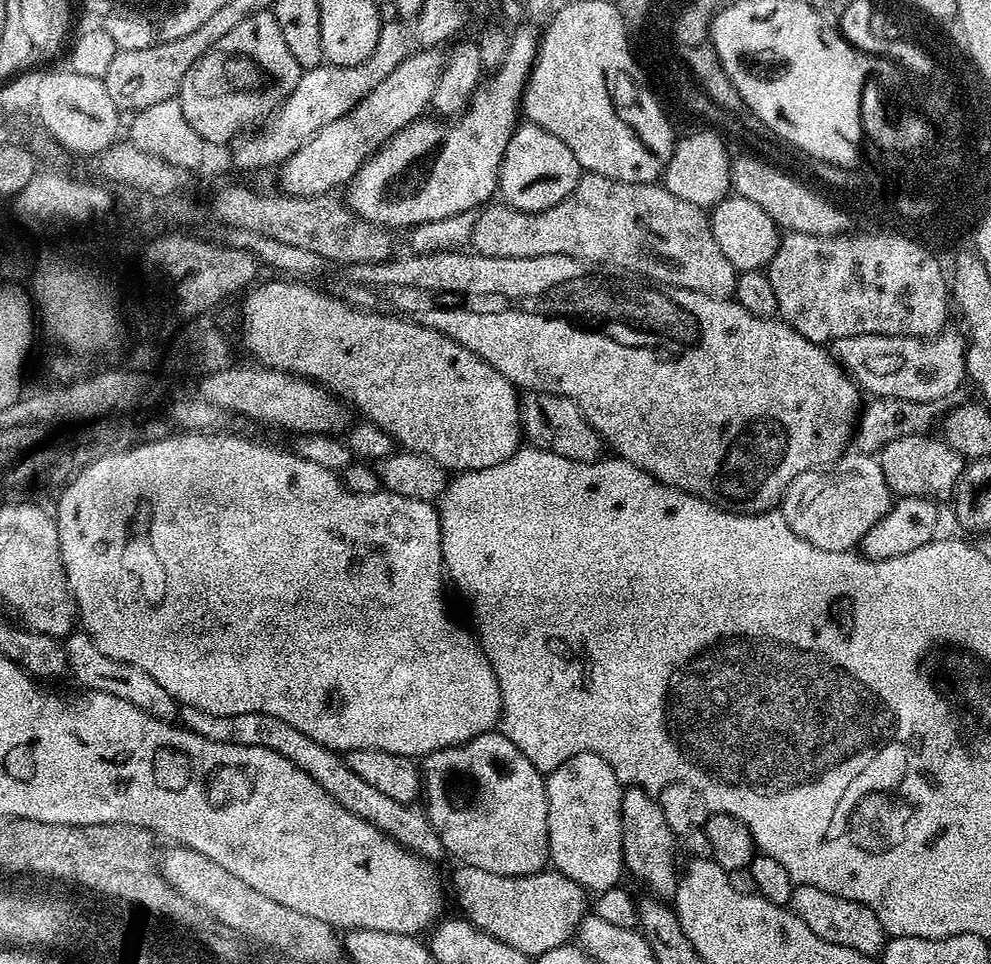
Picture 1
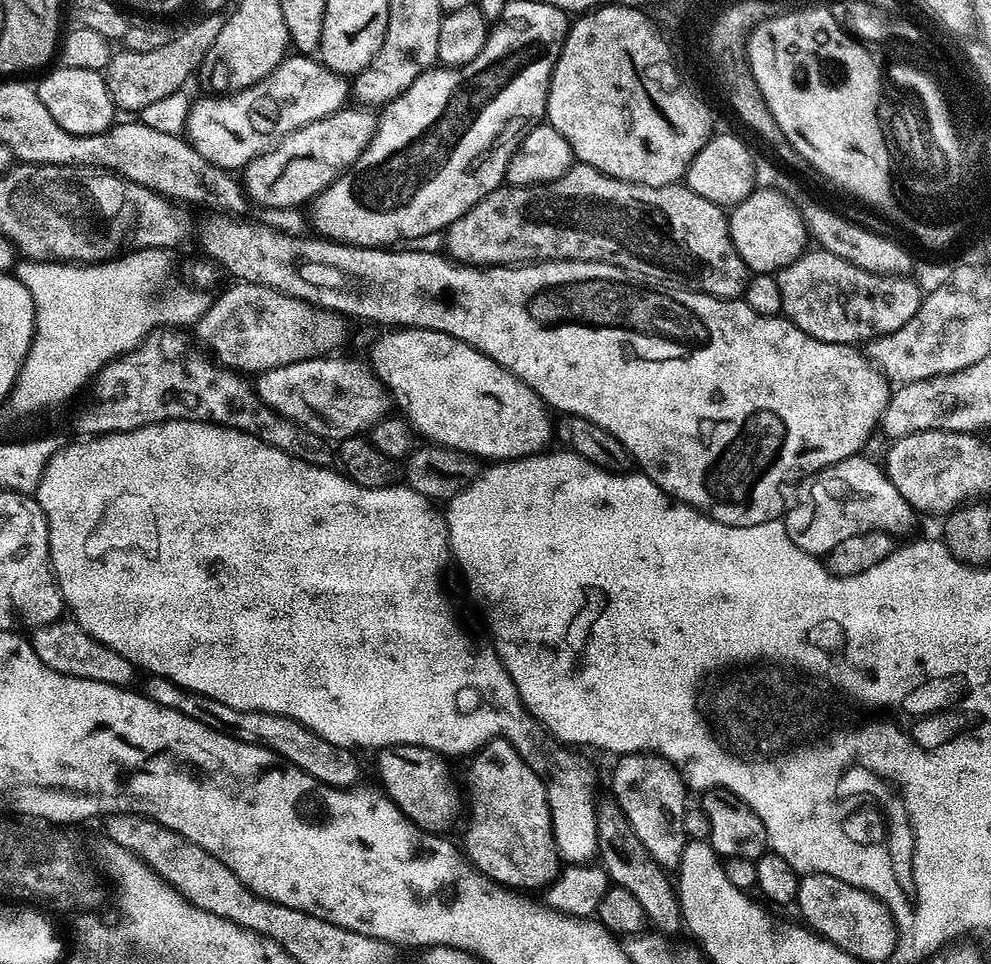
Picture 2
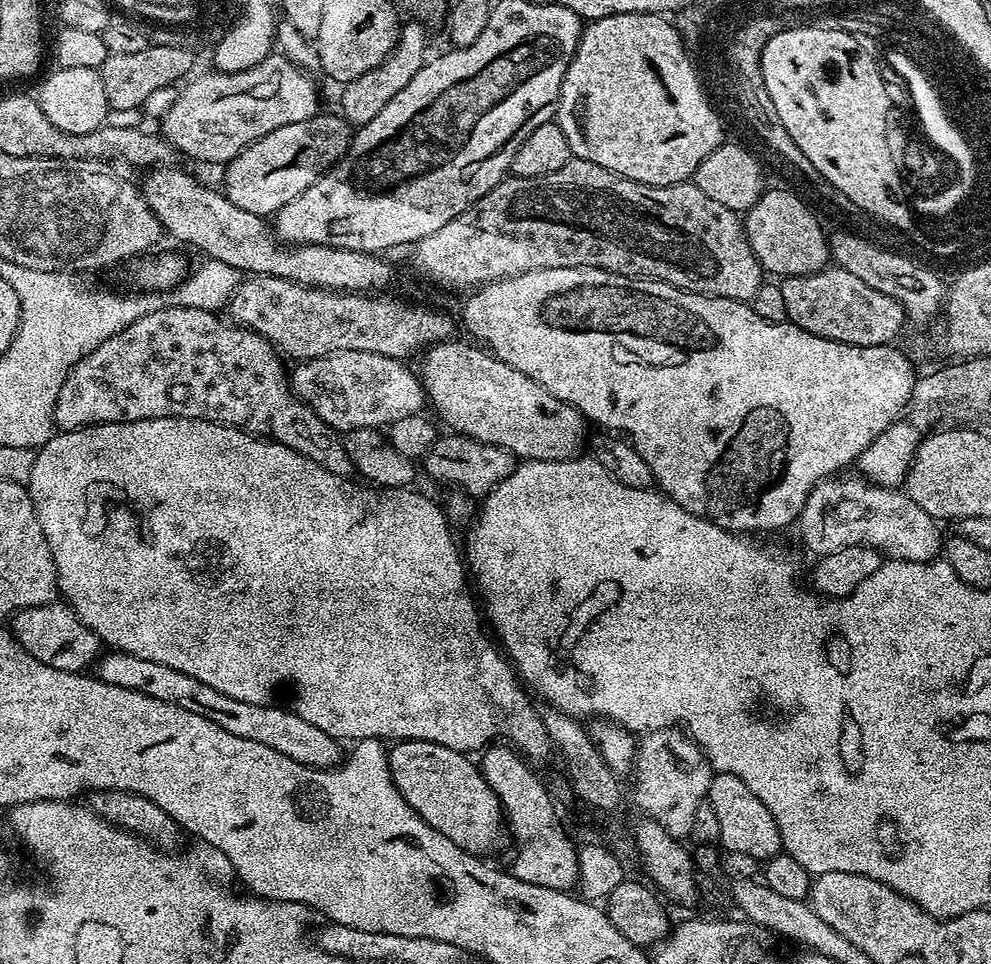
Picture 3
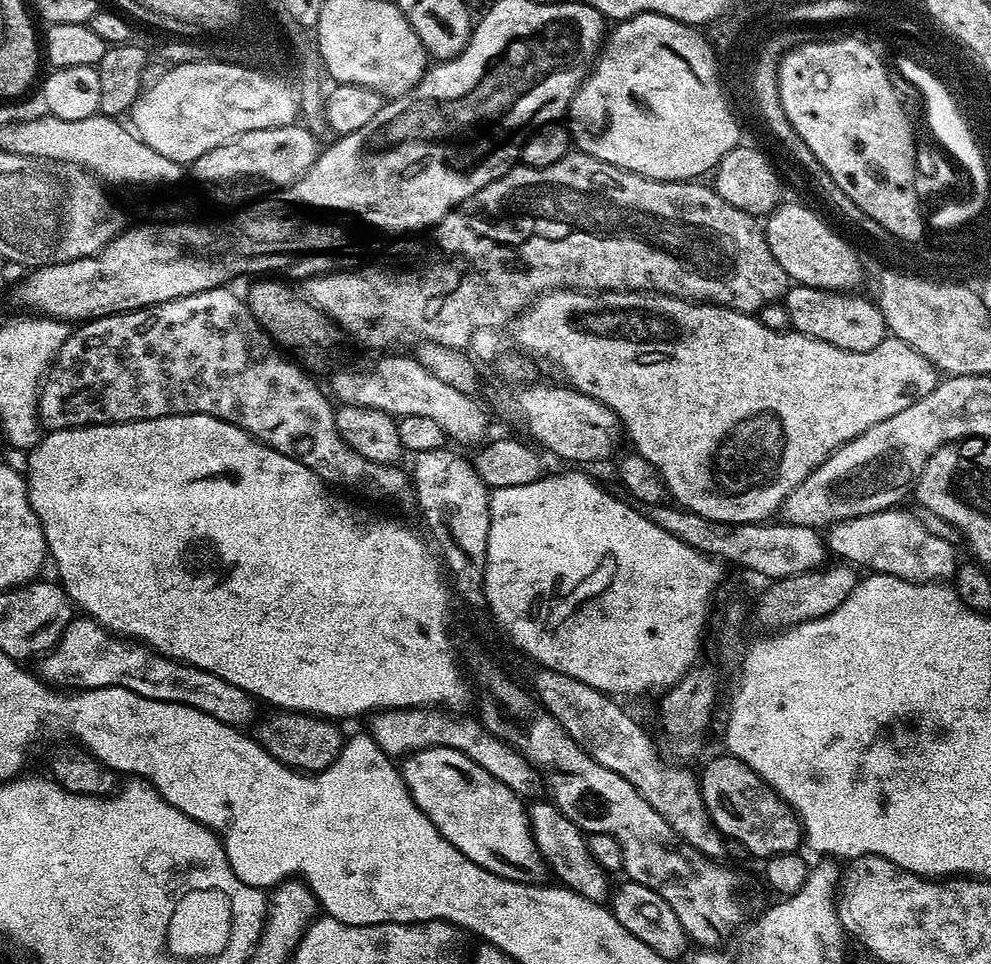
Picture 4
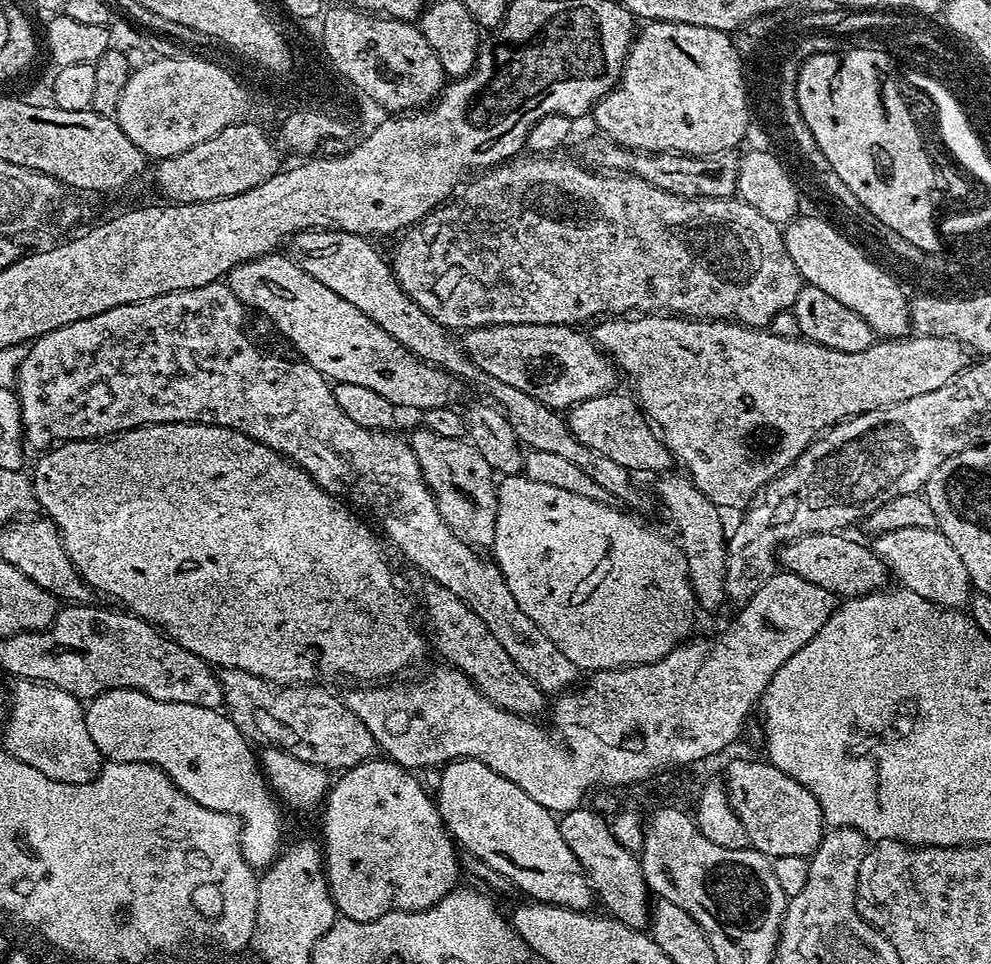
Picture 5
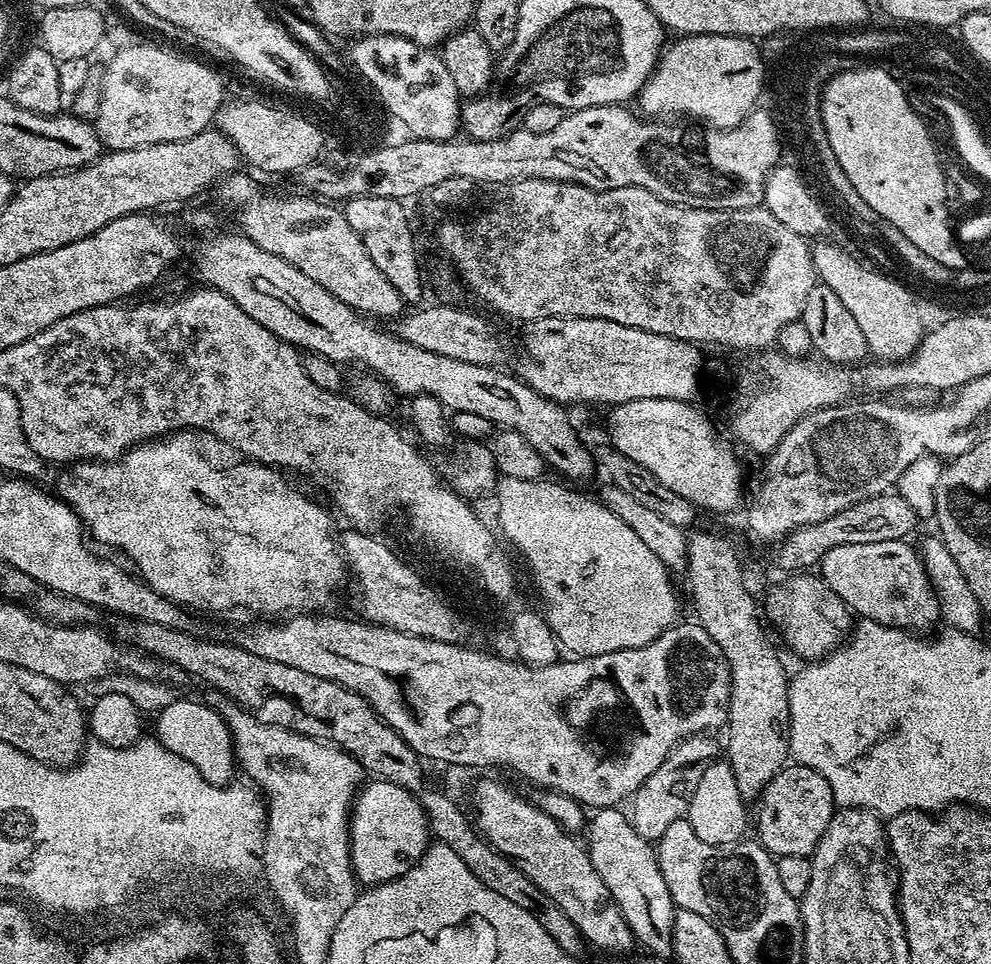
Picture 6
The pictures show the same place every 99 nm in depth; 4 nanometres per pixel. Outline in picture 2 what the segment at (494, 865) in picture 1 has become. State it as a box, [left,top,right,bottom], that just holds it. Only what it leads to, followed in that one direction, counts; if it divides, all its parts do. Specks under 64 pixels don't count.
[462,738,562,890]

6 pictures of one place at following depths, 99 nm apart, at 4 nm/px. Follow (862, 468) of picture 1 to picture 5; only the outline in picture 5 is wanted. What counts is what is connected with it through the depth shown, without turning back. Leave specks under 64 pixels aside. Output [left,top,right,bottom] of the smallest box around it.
[874,526,973,610]

